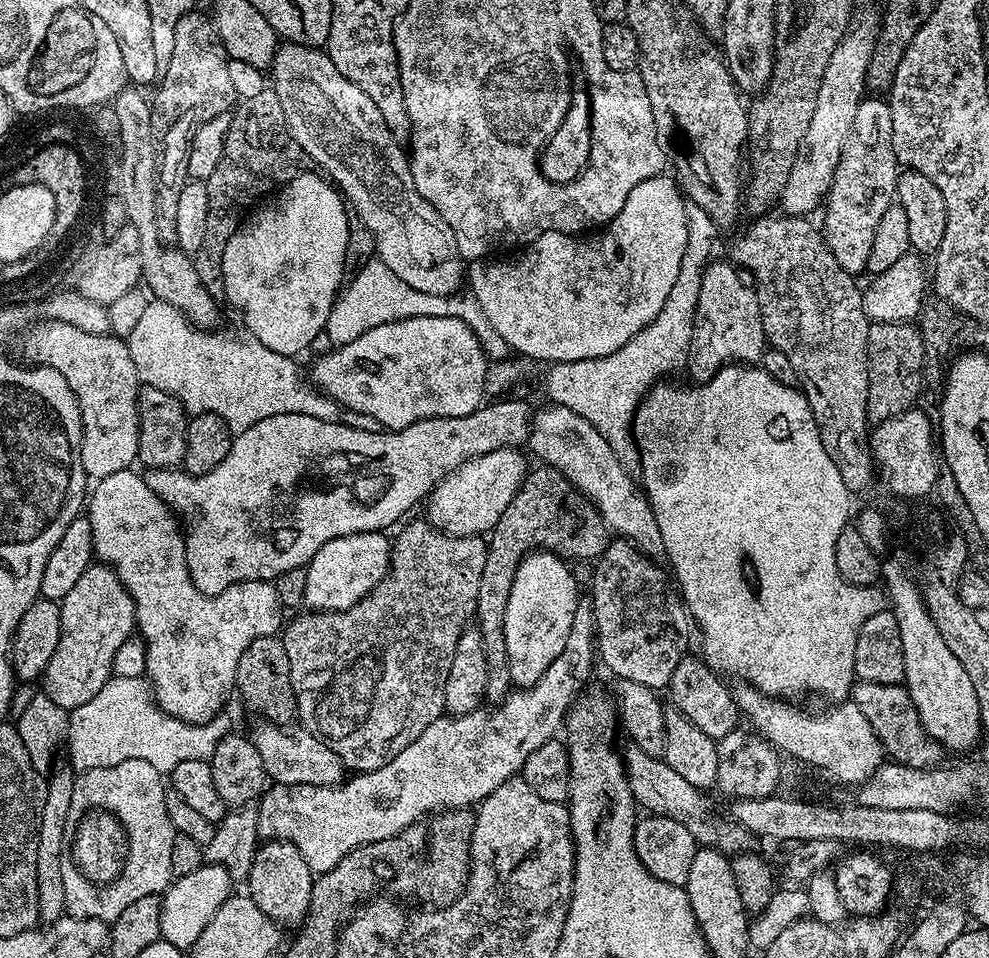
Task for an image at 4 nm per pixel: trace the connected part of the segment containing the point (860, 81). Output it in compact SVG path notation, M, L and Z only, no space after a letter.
M864 20L858 24L845 32L834 54L830 54L830 62L822 78L815 85L814 114L810 117L810 126L806 126L806 134L802 134L794 164L790 166L790 176L786 178L778 197L778 204L784 207L781 209L789 216L807 217L812 214L808 212L821 207L832 184L834 170L842 158L842 142L846 142L854 114L858 114L860 101L865 99L868 66L872 61L877 33L875 22Z

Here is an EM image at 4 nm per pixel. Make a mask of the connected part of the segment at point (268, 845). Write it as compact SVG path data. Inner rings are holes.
M269 839L257 847L256 857L246 881L246 892L260 907L262 914L269 916L275 924L300 926L308 919L313 883L314 873L310 870L306 858L302 858L298 846L285 840Z

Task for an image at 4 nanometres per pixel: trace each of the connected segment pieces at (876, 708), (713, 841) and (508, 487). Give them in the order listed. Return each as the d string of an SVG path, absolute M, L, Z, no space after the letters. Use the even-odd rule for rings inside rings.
M860 680L850 693L851 699L862 710L881 733L892 739L893 748L890 748L899 763L911 766L936 766L941 763L942 748L935 740L928 736L914 702L910 698L904 684L875 684Z
M629 743L628 749L623 749L622 759L624 771L628 773L628 785L637 805L649 804L652 810L663 810L669 815L675 815L688 825L688 829L694 834L697 845L716 848L725 856L731 858L747 849L754 837L748 829L737 824L731 818L723 820L720 816L711 816L712 804L706 797L700 796L701 789L697 785L686 782L678 770L674 770L663 758L657 758L643 751L640 745Z
M516 446L490 450L490 454L467 460L442 482L438 482L426 500L426 514L431 523L452 536L491 533L530 471L530 463L528 464L527 458L520 451Z

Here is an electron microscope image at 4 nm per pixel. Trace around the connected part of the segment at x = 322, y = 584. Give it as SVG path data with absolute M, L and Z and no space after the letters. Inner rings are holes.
M383 531L359 532L326 542L306 565L308 577L303 603L308 603L307 607L312 610L340 612L366 598L366 594L370 594L370 590L388 575L390 542L384 536Z

